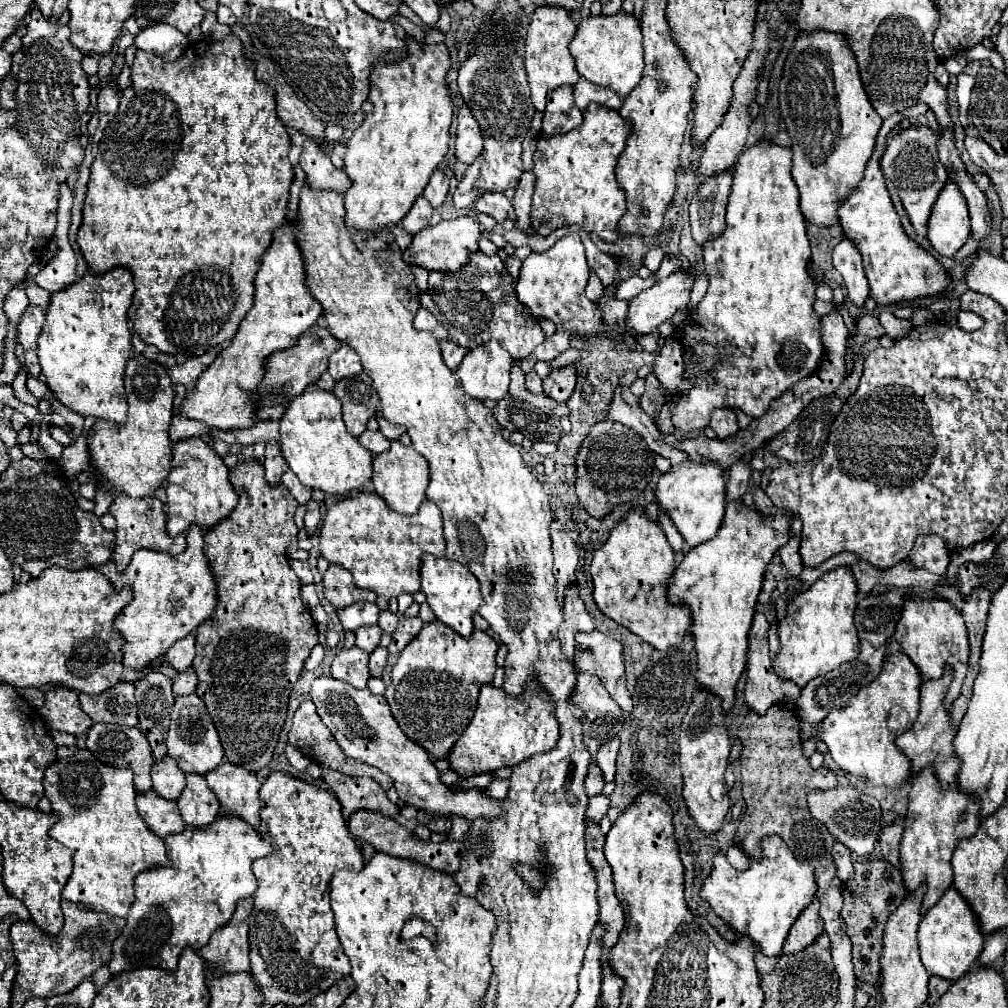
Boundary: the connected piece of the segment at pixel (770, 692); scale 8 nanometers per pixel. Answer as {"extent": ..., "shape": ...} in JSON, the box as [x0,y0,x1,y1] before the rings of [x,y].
{"extent":[745,612,799,714],"shape":[[[755,612],[753,624],[749,630],[749,652],[747,652],[747,684],[745,684],[745,702],[755,714],[767,714],[769,706],[777,704],[783,696],[797,700],[799,698],[799,688],[793,682],[785,682],[773,674],[771,658],[769,658],[769,644],[767,644],[767,632],[769,632],[769,622],[763,612]]]}

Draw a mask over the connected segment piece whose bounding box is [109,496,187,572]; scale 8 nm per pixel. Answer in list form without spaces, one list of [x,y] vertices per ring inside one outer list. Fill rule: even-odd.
[[[117,496],[113,504],[109,506],[109,514],[117,520],[117,530],[115,530],[115,550],[113,550],[113,560],[117,564],[117,570],[123,572],[129,566],[129,560],[135,550],[147,548],[147,550],[159,550],[167,552],[169,556],[177,556],[185,550],[185,534],[179,536],[169,536],[165,530],[167,516],[163,512],[163,504],[157,498],[129,498],[129,496]]]

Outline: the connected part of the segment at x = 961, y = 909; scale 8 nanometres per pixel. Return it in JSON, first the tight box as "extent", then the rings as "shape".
{"extent":[917,888,983,982],"shape":[[[949,888],[941,896],[941,900],[925,914],[917,930],[917,940],[921,962],[927,968],[927,972],[951,982],[965,976],[983,950],[983,934],[979,930],[977,916],[955,888]]]}

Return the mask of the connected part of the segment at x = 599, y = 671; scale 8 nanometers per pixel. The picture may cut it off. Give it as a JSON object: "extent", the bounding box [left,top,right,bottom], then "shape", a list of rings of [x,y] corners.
{"extent":[575,630,631,714],"shape":[[[597,630],[575,634],[575,660],[579,670],[595,672],[611,698],[623,708],[625,714],[631,710],[631,694],[625,688],[625,666],[623,646]]]}

